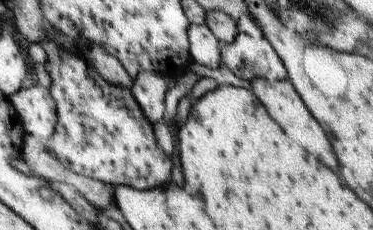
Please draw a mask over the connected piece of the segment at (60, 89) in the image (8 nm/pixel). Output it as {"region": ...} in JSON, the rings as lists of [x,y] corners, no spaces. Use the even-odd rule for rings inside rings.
{"region":[[[50,38],[41,45],[49,54],[45,65],[58,103],[58,126],[50,148],[59,159],[81,175],[114,186],[155,189],[173,179],[173,157],[165,153],[158,135],[132,88],[111,83],[84,55],[65,50]]]}

